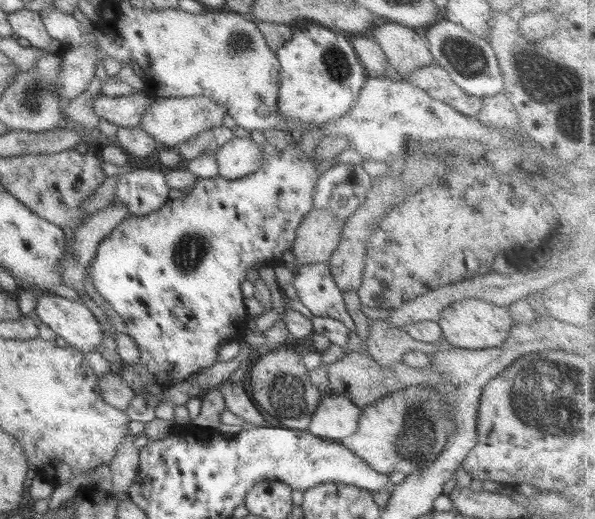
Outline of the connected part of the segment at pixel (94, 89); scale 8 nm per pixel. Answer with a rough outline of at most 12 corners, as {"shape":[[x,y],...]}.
{"shape":[[96,74],[86,92],[71,102],[59,95],[65,125],[93,130],[100,119],[93,106],[105,79]]}

